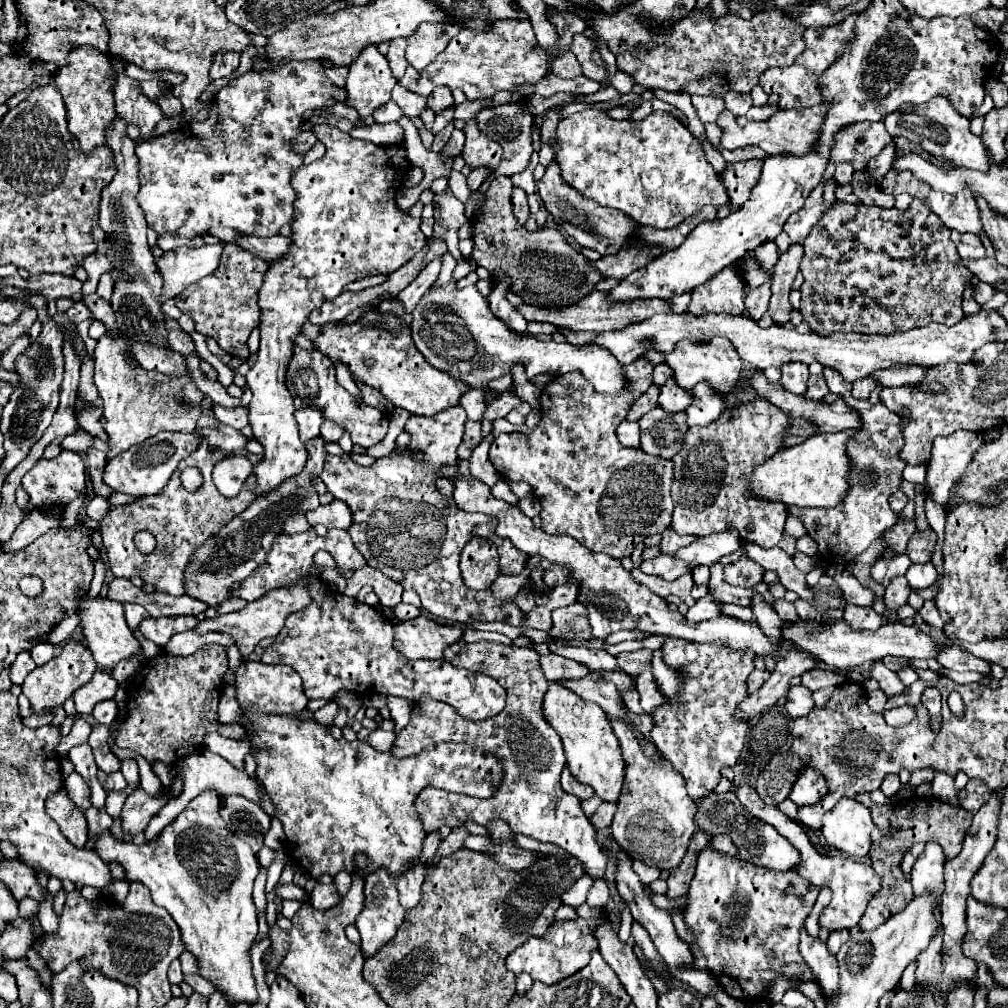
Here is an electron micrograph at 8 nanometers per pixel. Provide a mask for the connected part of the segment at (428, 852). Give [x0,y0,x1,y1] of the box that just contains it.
[423,831,441,861]

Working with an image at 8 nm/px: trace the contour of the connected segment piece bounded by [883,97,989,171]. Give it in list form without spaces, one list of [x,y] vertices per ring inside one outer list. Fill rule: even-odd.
[[[935,97],[927,101],[925,105],[907,105],[901,107],[897,113],[891,113],[885,117],[885,127],[893,137],[907,137],[909,141],[921,145],[925,151],[935,155],[937,159],[947,159],[957,167],[977,169],[977,171],[989,171],[989,161],[985,147],[981,143],[981,137],[973,135],[969,131],[969,119],[963,117],[953,109],[949,99]]]

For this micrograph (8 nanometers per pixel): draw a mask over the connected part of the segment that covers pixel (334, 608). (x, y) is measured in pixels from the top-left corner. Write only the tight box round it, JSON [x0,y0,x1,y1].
[261,581,505,719]

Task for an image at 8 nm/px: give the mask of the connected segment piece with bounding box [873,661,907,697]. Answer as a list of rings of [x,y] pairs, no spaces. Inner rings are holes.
[[[877,661],[873,665],[873,679],[877,679],[877,683],[881,685],[881,689],[885,691],[887,697],[901,695],[907,691],[907,687],[901,683],[901,679],[893,671],[889,671],[881,661]]]

